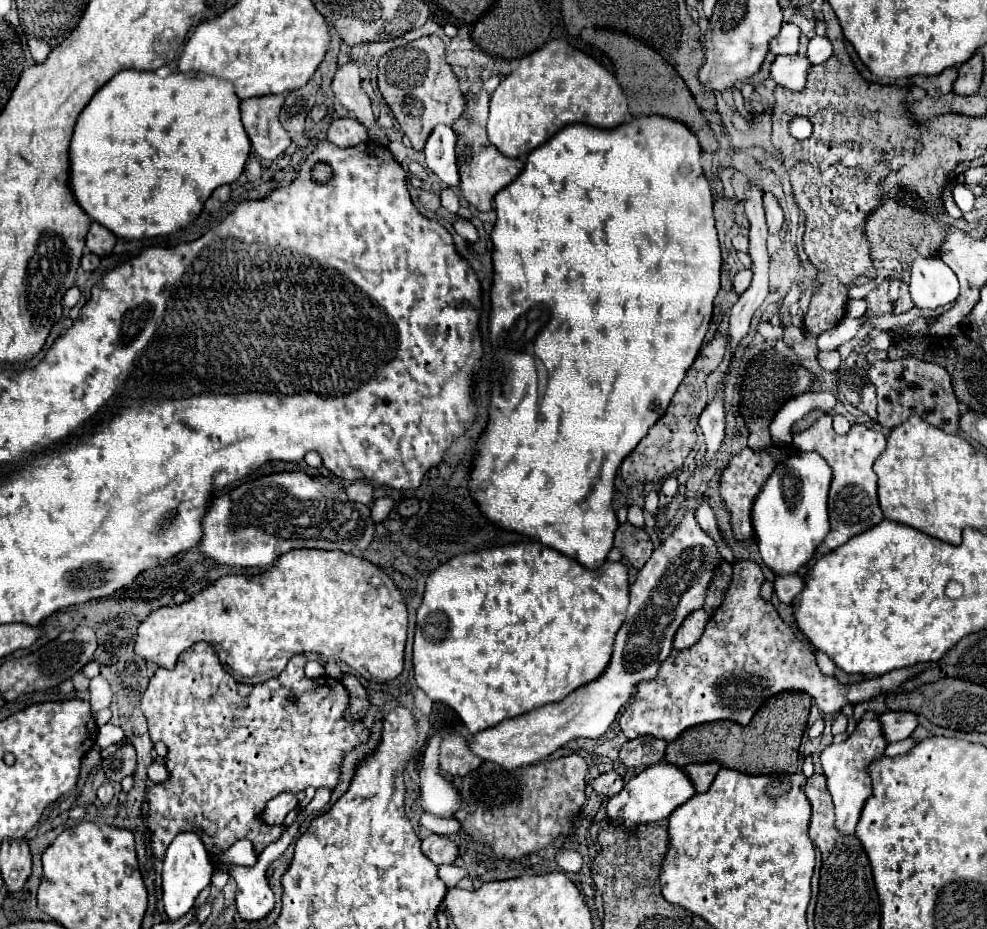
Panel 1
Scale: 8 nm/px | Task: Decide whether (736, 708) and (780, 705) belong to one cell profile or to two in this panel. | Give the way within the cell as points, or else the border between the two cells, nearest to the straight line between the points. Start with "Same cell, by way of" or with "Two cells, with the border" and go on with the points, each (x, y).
Two cells, with the border (721, 721), (730, 720), (739, 724), (740, 727), (745, 727), (753, 719), (753, 716), (767, 703), (767, 700), (783, 692), (794, 691)

